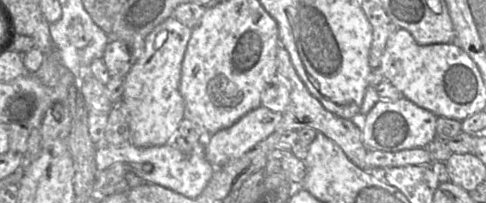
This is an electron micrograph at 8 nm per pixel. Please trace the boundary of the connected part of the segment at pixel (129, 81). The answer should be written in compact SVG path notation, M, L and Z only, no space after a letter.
M169 17L145 37L141 57L124 76L122 104L129 118L129 143L136 147L165 145L185 117L180 93L182 61L192 29Z

